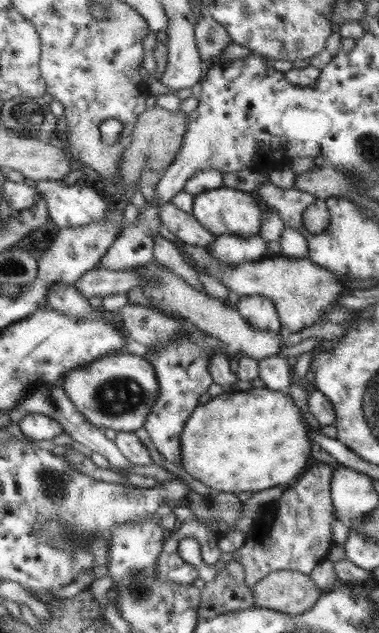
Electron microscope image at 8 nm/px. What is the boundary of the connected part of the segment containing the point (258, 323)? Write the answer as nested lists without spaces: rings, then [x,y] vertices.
[[[260,295],[239,297],[234,309],[256,330],[275,333],[283,331],[273,302],[268,297]]]

